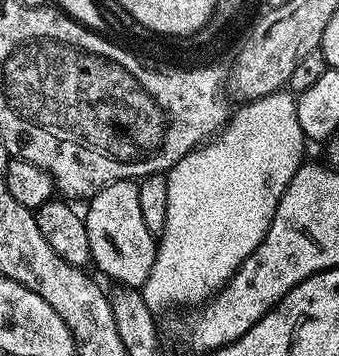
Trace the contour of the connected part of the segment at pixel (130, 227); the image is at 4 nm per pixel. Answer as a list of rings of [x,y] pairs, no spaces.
[[[124,180],[103,186],[86,203],[85,221],[89,232],[91,262],[103,274],[116,278],[128,288],[142,288],[155,259],[156,235],[145,228],[141,204],[137,197],[138,181]]]

